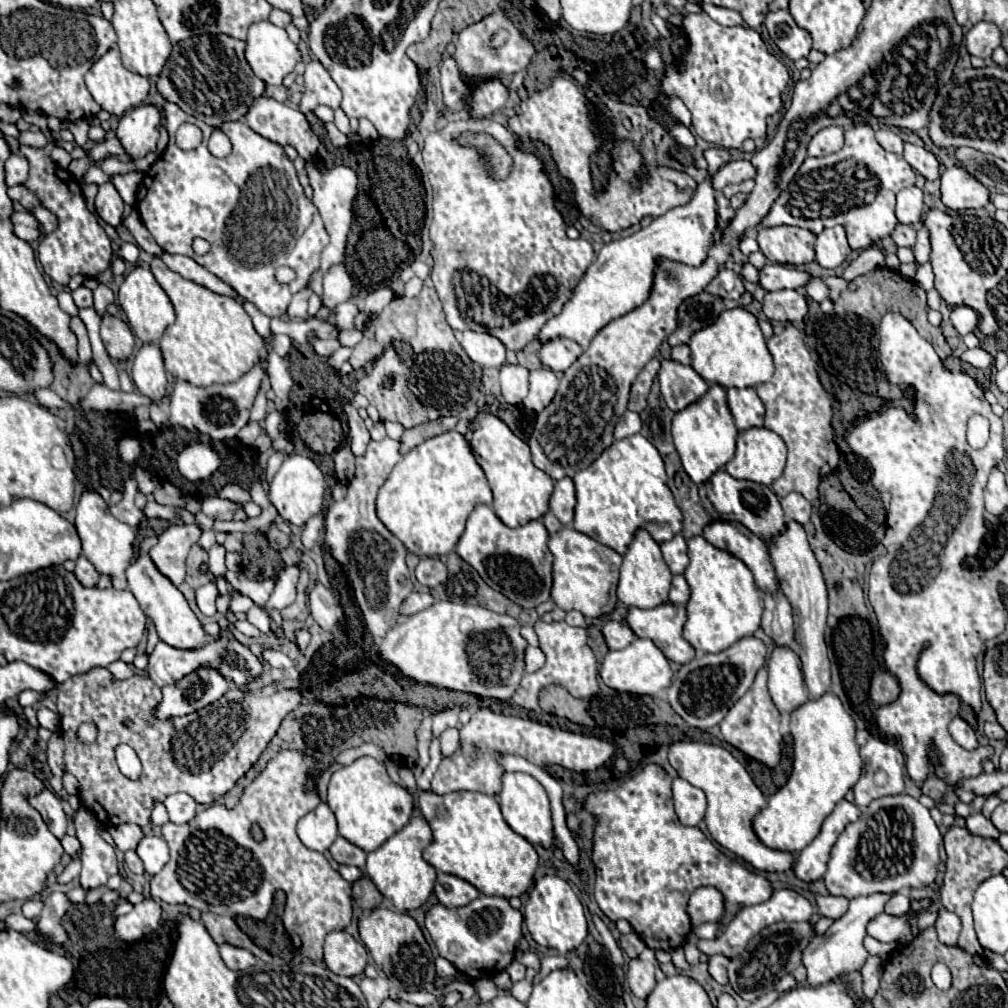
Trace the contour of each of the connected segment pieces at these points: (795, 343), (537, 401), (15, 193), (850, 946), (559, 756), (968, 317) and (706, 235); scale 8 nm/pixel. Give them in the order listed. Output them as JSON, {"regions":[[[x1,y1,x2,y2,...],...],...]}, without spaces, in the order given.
{"regions":[[[788,324,780,334,768,340,768,350,774,356,776,372,770,382,756,386,760,400,766,406,764,428,774,430,782,436,788,446,788,462,778,480,772,482,772,490,784,498,790,492,802,494,806,500,814,502,818,498,818,484,824,476,836,470,830,466,830,456,838,456,834,444,834,430,830,426,832,420,832,402,824,386,820,384,817,374,818,363,810,358,808,346,804,342,804,334]],[[548,368,532,370,530,372,530,392,524,398,524,406,534,412,540,412,552,402,556,390,558,390,558,378,552,370]],[[16,184,16,186,12,186,12,188,8,190,8,196,14,198,14,200,18,200,26,210,34,210,36,206,40,206,38,198,36,198,24,184]],[[870,894,870,896,852,898,846,914,840,916,838,920,834,920,832,926,824,934,812,938,812,942,804,948,804,954,802,954,802,964,806,966,806,980,810,986,826,984,826,982,846,976,854,970,860,970,864,966,864,962,868,958,868,952,862,946,862,940,866,934,866,924,874,916,884,912,884,904,888,902,888,898,890,898,888,894]],[[480,708,474,712,470,722,460,728,458,750,452,756,442,758,432,778,432,792,448,794,456,790,474,790,488,796,498,796,502,790,502,774,504,774,500,756,504,754,522,756,540,768,548,764,558,764,568,770,590,772,602,768,614,756,614,752,616,746,612,742,600,740,596,736,572,734,560,728,550,728,549,725,540,722,504,716,492,712,490,708]],[[958,306,956,310,952,310,952,324,958,330,960,336,966,336,968,332,974,332,978,326,980,316,976,314,976,310,968,308,968,306]],[[712,147,704,152,704,156,708,160,708,178,698,184,694,198,686,206,672,208,664,216,654,218,646,228,640,228,636,234,606,244,596,256,594,264,586,270,564,310,548,320,546,326,540,330,538,342,546,342,556,336,570,336,582,348,588,348,600,328,604,328,610,320,620,318,630,310,642,306,648,300,660,258,668,258,672,262,682,262,688,266,700,266,704,258,708,258,708,250,714,240,712,236,718,226,716,190,712,188,710,180,720,166,729,162,730,153,724,148]]]}

